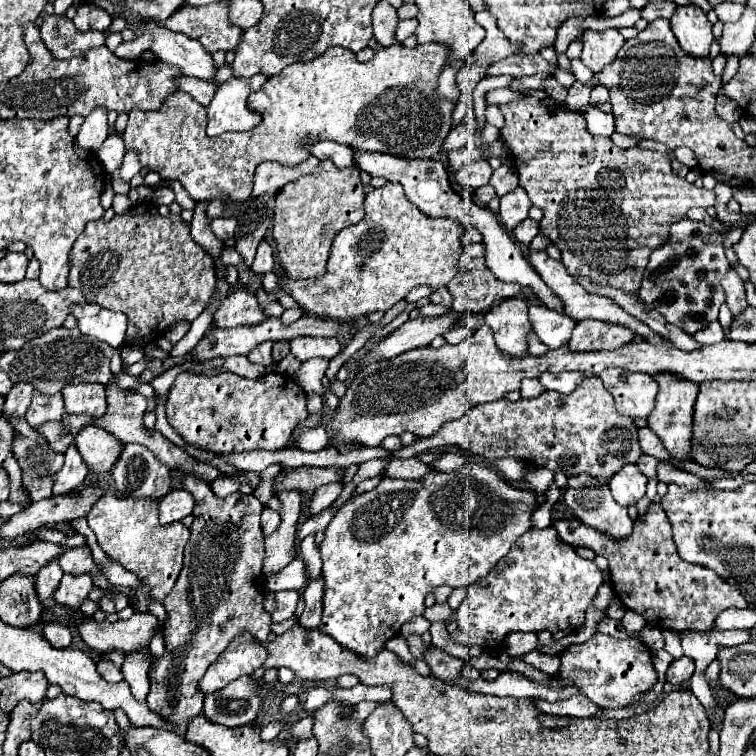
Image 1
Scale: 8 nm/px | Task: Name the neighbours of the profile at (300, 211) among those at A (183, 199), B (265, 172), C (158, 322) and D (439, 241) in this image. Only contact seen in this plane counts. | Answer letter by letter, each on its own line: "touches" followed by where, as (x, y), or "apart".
A: apart
B: touches (299, 176)
C: apart
D: touches (329, 248)

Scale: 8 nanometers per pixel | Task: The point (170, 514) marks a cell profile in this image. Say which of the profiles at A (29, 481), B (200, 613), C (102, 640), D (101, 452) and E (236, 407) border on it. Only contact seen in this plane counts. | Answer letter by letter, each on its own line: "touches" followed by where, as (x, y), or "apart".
A: apart
B: touches (192, 496)
C: apart
D: apart
E: apart

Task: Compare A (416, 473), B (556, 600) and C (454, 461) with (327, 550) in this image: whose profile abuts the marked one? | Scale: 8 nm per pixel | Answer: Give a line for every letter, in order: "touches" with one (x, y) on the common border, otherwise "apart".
A: touches (407, 479)
B: touches (499, 560)
C: touches (450, 471)

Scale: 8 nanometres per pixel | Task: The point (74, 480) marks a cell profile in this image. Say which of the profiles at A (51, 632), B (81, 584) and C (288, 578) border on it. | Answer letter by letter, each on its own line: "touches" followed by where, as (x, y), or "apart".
A: apart
B: apart
C: apart

